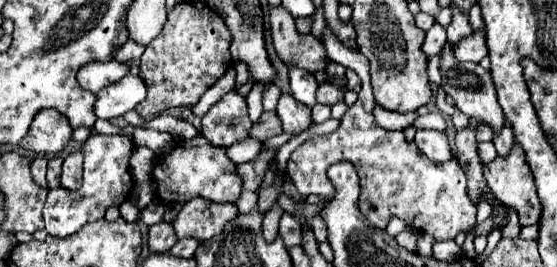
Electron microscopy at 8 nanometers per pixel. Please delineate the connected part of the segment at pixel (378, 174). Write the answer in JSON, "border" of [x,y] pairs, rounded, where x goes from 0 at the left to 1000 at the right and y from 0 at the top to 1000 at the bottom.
{"border":[[[582,109],[582,176],[589,213],[643,273],[643,288],[650,296],[650,326],[643,341],[639,386],[621,408],[600,498],[546,528],[535,558],[524,566],[513,640],[528,678],[535,723],[546,738],[557,723],[585,723],[585,738],[592,745],[596,730],[589,723],[600,723],[603,708],[589,670],[589,625],[621,596],[632,603],[643,640],[650,708],[643,775],[668,850],[693,858],[697,820],[711,805],[725,820],[736,850],[761,865],[790,903],[815,895],[826,865],[844,865],[855,835],[858,783],[855,760],[840,738],[837,648],[826,610],[819,596],[779,610],[747,551],[747,536],[732,536],[722,491],[686,483],[668,438],[668,401],[675,386],[664,326],[661,221],[643,184],[618,176],[589,109]]]}

